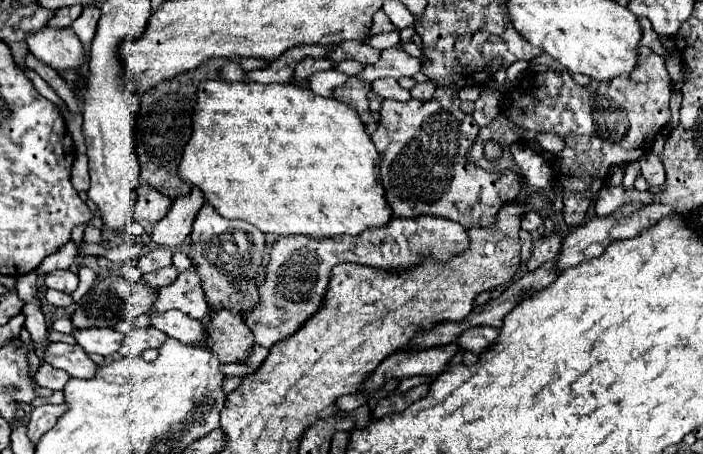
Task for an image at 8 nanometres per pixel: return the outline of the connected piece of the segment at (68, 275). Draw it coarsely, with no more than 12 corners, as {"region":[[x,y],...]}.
{"region":[[69,269],[53,271],[45,279],[49,289],[69,295],[79,277]]}

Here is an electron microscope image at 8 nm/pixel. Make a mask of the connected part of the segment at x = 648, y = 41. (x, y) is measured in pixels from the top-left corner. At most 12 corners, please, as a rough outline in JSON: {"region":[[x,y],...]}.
{"region":[[639,18],[643,29],[640,46],[647,46],[659,55],[667,55],[659,35],[650,21]]}

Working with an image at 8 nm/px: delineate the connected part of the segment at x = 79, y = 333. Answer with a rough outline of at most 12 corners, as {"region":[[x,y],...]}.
{"region":[[77,329],[73,337],[87,353],[119,351],[117,329]]}

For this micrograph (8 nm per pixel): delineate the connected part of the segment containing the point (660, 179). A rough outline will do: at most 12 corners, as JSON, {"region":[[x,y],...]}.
{"region":[[655,153],[639,163],[649,185],[665,183],[665,169]]}

